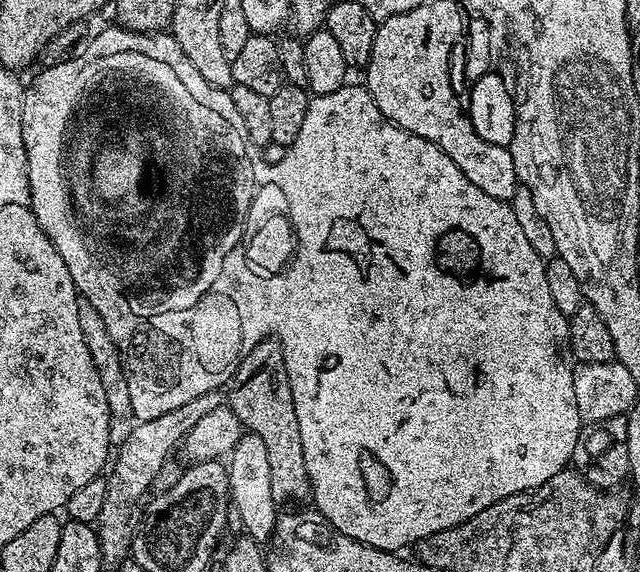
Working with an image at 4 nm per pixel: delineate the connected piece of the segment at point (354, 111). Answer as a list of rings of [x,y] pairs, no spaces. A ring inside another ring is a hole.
[[[119,26],[104,27],[106,28],[88,40],[88,43],[92,46],[92,52],[96,52],[96,60],[92,60],[92,64],[96,64],[96,68],[92,68],[92,76],[88,76],[88,80],[84,80],[84,88],[80,88],[80,59],[76,55],[60,64],[44,66],[44,69],[33,78],[32,85],[29,83],[25,87],[24,105],[22,106],[22,138],[28,159],[32,212],[38,218],[38,224],[42,226],[42,230],[46,230],[50,242],[54,242],[54,246],[62,254],[62,258],[76,283],[77,293],[83,299],[88,300],[90,306],[94,306],[94,310],[98,310],[98,314],[102,314],[102,322],[106,322],[110,336],[114,338],[114,342],[120,348],[120,355],[124,362],[124,373],[126,374],[126,386],[130,386],[130,403],[134,405],[137,421],[162,418],[162,414],[170,414],[170,410],[178,410],[178,406],[191,402],[194,398],[199,398],[201,394],[210,394],[223,389],[235,376],[236,367],[240,365],[240,361],[246,358],[246,354],[250,354],[250,350],[254,350],[254,346],[258,346],[258,342],[269,338],[279,340],[280,346],[284,350],[284,361],[290,378],[290,390],[294,394],[294,406],[298,414],[298,430],[304,436],[302,438],[302,454],[306,454],[306,474],[312,476],[310,478],[311,503],[314,505],[315,511],[319,512],[321,516],[325,516],[337,532],[346,534],[366,546],[374,546],[383,552],[399,553],[404,550],[400,548],[409,547],[408,549],[411,549],[420,541],[430,538],[430,534],[450,530],[454,526],[474,518],[474,514],[482,514],[482,510],[494,506],[494,502],[502,502],[514,494],[528,492],[531,488],[542,486],[546,482],[550,482],[550,478],[554,478],[554,474],[565,471],[569,467],[574,454],[574,446],[580,437],[582,421],[578,414],[578,401],[574,399],[574,364],[570,359],[568,347],[568,317],[562,314],[562,310],[558,310],[558,306],[554,306],[554,297],[550,294],[550,285],[546,282],[546,270],[544,269],[546,260],[535,253],[533,247],[530,246],[520,223],[514,216],[514,210],[509,201],[490,198],[490,194],[478,190],[478,186],[474,186],[474,182],[470,182],[470,178],[466,178],[466,174],[457,172],[456,167],[448,163],[448,155],[438,146],[434,146],[434,142],[426,142],[426,138],[418,138],[418,134],[410,134],[410,130],[402,130],[402,126],[390,122],[386,118],[386,114],[382,114],[378,110],[374,98],[368,93],[367,87],[364,86],[354,89],[353,92],[350,90],[351,87],[345,86],[330,94],[312,96],[308,102],[306,118],[302,122],[303,132],[298,134],[298,138],[294,138],[292,144],[288,145],[285,160],[277,165],[271,165],[266,162],[263,151],[257,148],[256,144],[250,142],[246,125],[242,124],[242,120],[228,120],[228,116],[220,116],[220,112],[216,112],[216,108],[208,108],[208,104],[204,104],[204,100],[196,100],[196,96],[192,96],[192,92],[188,92],[188,84],[184,84],[184,80],[180,80],[180,72],[176,72],[176,45],[178,42],[171,34],[167,31],[131,32],[129,28]],[[100,52],[120,52],[120,56],[108,56],[108,60],[104,60],[104,56],[100,56]],[[248,176],[252,176],[250,200],[248,200]],[[240,212],[244,212],[244,220],[240,220],[240,236],[236,236],[238,232],[228,232],[232,228],[230,222],[218,222],[218,218],[240,218],[242,216]],[[220,267],[228,268],[228,272],[223,272],[220,276],[220,285],[212,288],[212,292],[210,292],[212,296],[204,299],[204,304],[200,304],[195,310],[188,312],[188,308],[196,302],[198,296],[203,294],[206,297],[206,292],[208,292],[206,288],[216,278]]]

